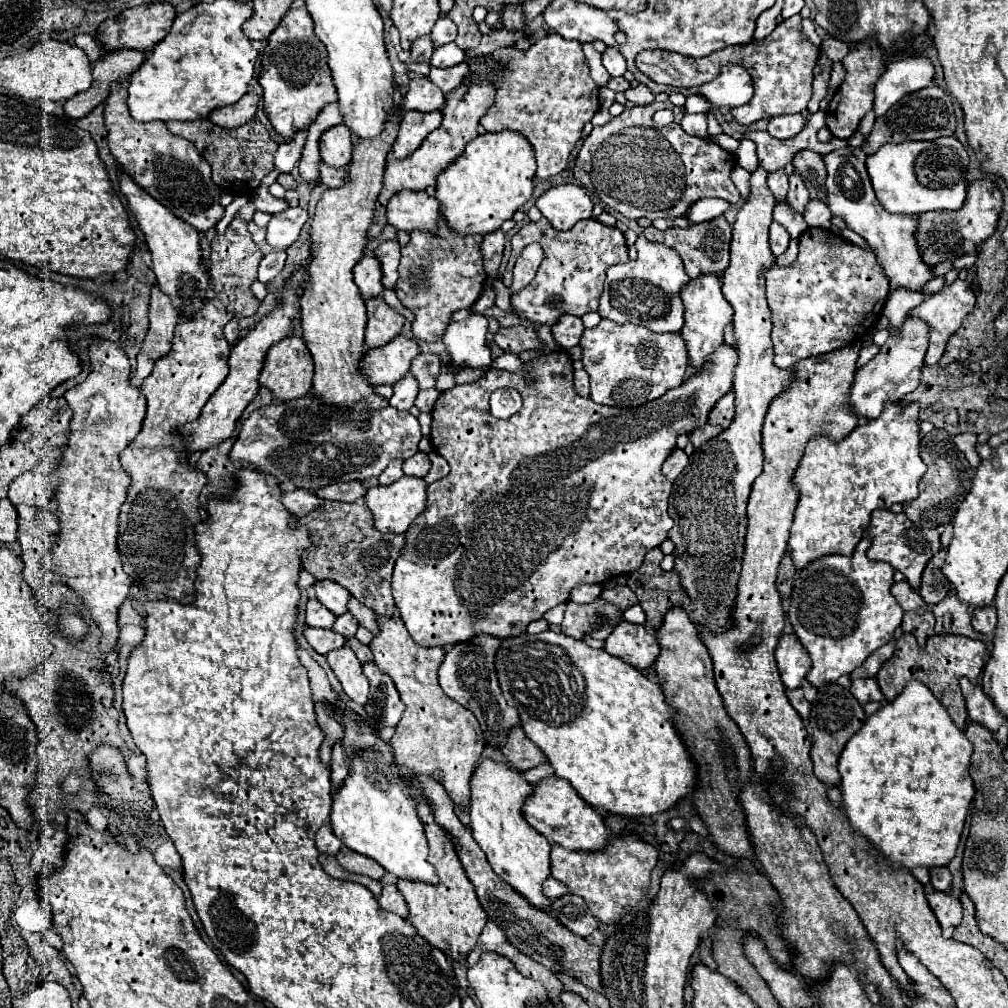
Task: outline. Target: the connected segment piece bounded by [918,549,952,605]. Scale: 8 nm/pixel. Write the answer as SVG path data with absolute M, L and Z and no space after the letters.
M940 549L926 565L924 575L922 575L922 585L920 585L920 595L928 605L940 603L952 589L950 581L942 575L942 565L944 565L946 549Z

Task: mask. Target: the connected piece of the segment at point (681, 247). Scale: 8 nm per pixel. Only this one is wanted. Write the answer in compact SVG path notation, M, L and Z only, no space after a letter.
M714 217L714 221L706 221L706 223L694 223L686 229L672 227L672 229L666 229L666 231L658 231L654 227L648 227L648 229L644 229L644 237L652 243L662 243L666 247L676 249L676 253L682 257L684 271L688 273L690 279L696 279L702 273L722 275L722 271L728 267L732 227L724 217Z

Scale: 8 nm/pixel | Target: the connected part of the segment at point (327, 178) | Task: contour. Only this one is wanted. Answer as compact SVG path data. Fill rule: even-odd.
M322 163L322 183L326 187L340 187L344 183L344 179L342 179L344 175L346 173L342 169L332 169L326 163Z

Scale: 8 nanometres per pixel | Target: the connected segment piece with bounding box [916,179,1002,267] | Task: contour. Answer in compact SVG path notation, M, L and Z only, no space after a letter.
M978 179L968 185L968 197L958 211L930 211L920 215L918 223L918 247L922 259L928 265L938 265L940 261L960 257L964 253L976 253L978 245L986 241L998 225L998 217L1002 211L1002 193L990 179Z

